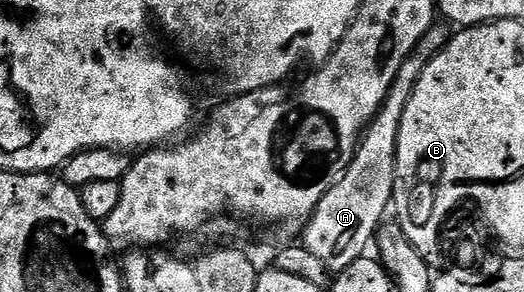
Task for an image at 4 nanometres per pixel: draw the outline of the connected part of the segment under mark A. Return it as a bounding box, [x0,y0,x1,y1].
[303,25,447,273]

